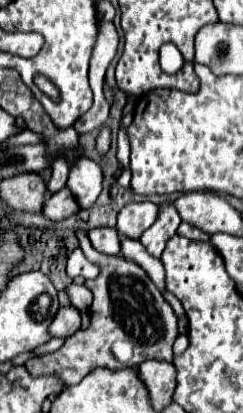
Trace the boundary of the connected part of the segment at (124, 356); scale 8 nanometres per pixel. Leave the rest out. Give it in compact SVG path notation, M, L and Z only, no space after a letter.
M77 230L75 234L85 256L101 266L101 274L95 280L85 282L85 286L93 292L91 324L87 330L77 330L71 338L67 338L63 348L57 352L25 362L27 370L33 376L57 374L65 380L67 386L71 386L79 384L81 378L95 368L119 370L127 366L139 366L143 360L171 362L171 346L177 338L177 316L157 286L151 282L147 272L131 260L123 260L119 256L103 256L91 246L87 232Z

